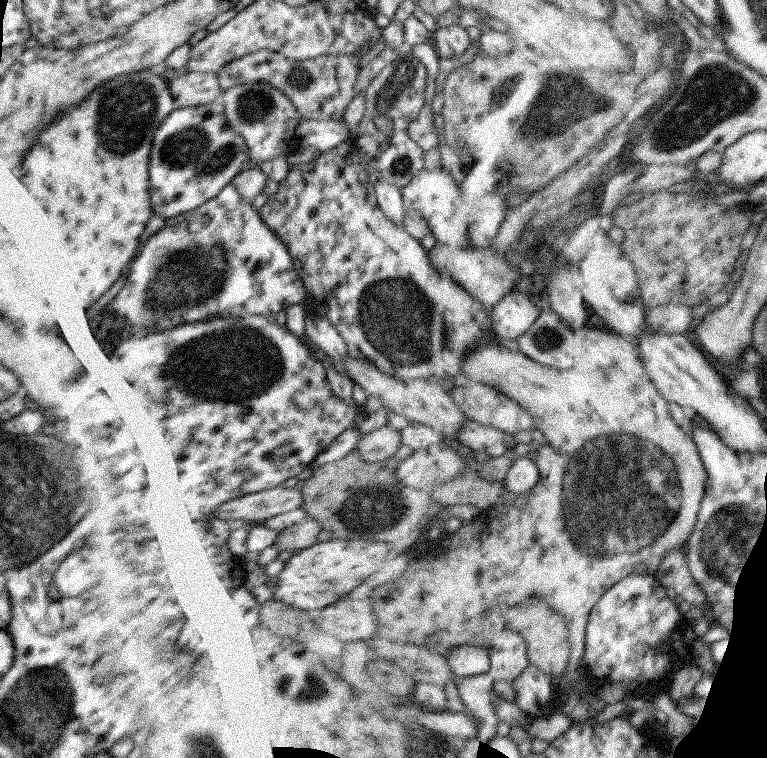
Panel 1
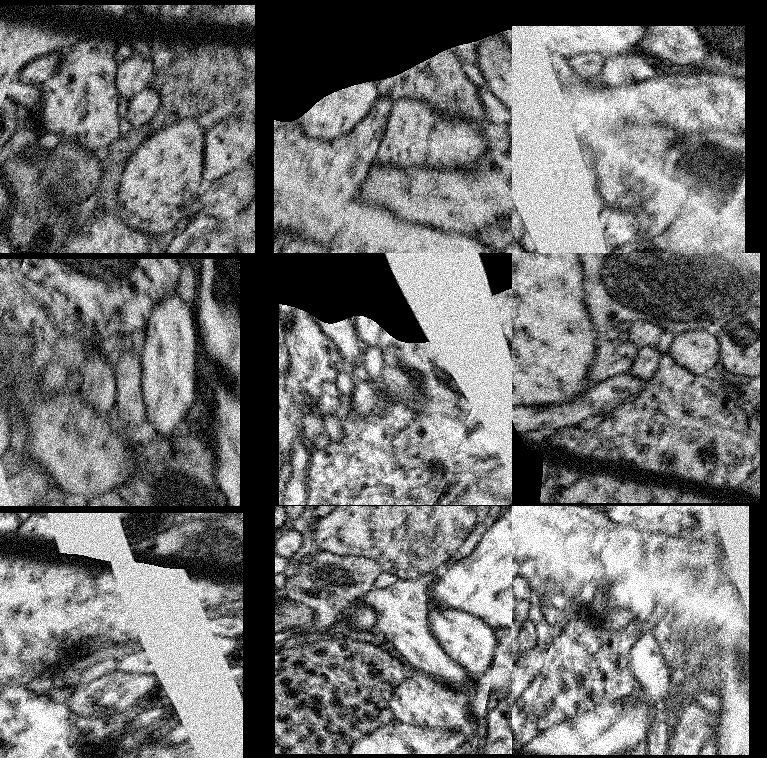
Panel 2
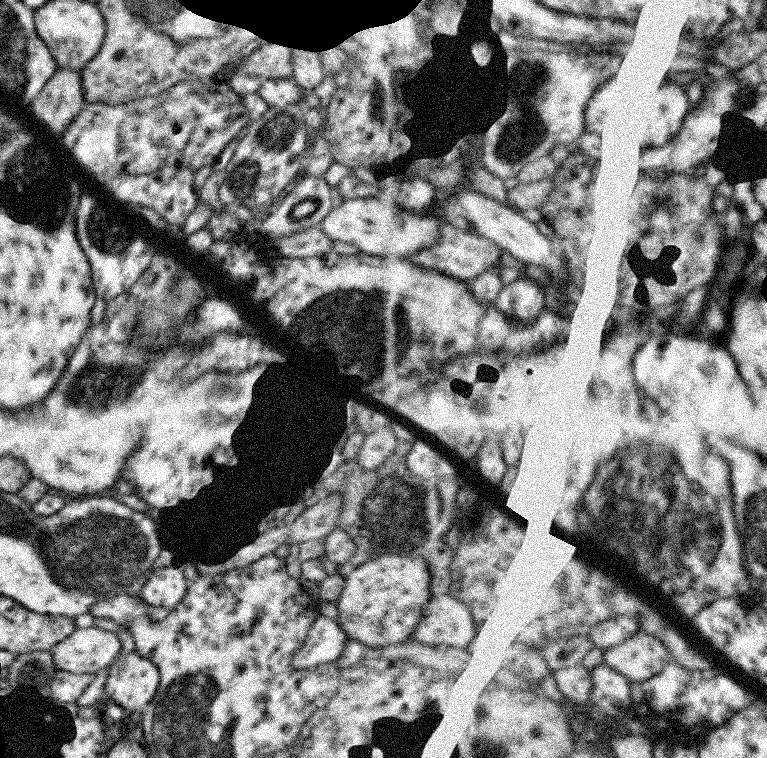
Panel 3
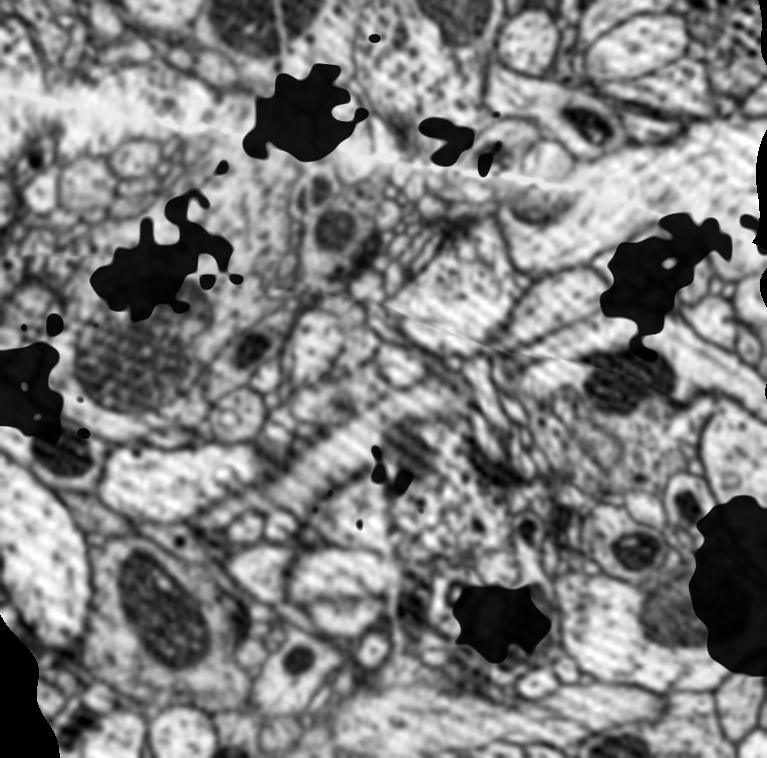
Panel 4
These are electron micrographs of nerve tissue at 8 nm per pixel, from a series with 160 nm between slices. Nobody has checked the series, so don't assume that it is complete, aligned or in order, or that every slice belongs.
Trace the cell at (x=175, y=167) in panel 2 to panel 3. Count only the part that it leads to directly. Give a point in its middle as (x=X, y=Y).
(x=381, y=597)

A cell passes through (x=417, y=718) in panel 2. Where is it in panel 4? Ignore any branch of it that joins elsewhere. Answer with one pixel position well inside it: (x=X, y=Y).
(x=681, y=85)

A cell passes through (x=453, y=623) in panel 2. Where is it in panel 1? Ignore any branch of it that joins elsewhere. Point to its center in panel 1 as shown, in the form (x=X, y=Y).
(x=79, y=571)

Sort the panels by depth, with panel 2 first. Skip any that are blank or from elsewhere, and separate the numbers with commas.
2, 4, 3, 1

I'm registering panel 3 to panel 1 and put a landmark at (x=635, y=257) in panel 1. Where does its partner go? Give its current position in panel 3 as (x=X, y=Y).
(x=576, y=245)

